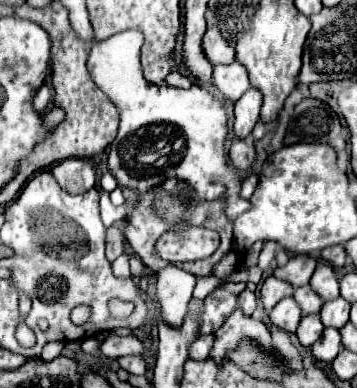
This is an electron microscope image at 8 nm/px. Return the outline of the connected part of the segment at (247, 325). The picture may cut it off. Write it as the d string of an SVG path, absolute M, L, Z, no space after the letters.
M236 310L222 324L222 328L216 332L216 342L212 346L210 356L216 362L222 362L224 356L226 356L226 352L232 350L232 348L236 348L236 344L240 340L254 340L256 344L260 344L264 348L274 348L272 340L270 340L268 328L260 320L244 316L242 310Z

